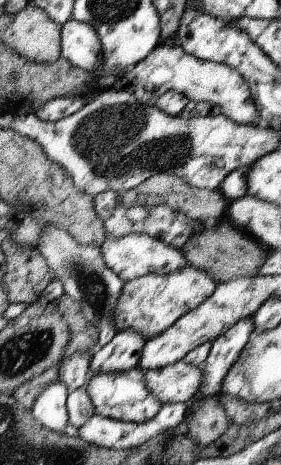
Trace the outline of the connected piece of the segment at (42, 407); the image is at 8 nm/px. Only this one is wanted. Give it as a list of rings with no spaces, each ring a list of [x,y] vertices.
[[[60,381],[49,383],[30,408],[33,418],[46,429],[63,433],[69,424],[66,386]]]

